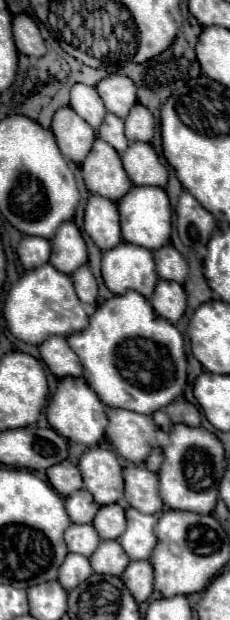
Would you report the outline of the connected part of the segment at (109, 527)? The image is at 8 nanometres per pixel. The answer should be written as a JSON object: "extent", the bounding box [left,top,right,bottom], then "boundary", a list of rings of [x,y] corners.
{"extent":[92,503,126,539],"boundary":[[[116,503],[104,505],[96,513],[96,519],[92,521],[92,525],[96,527],[96,533],[100,535],[100,539],[118,539],[126,527],[124,509]]]}

